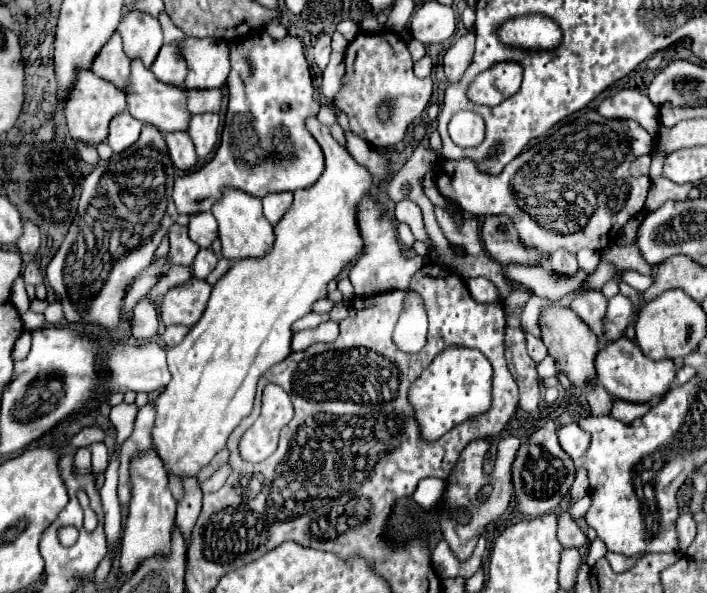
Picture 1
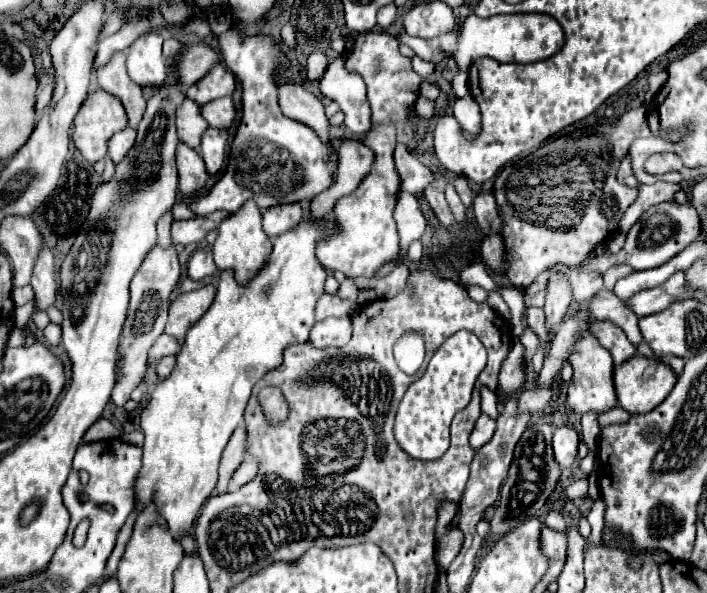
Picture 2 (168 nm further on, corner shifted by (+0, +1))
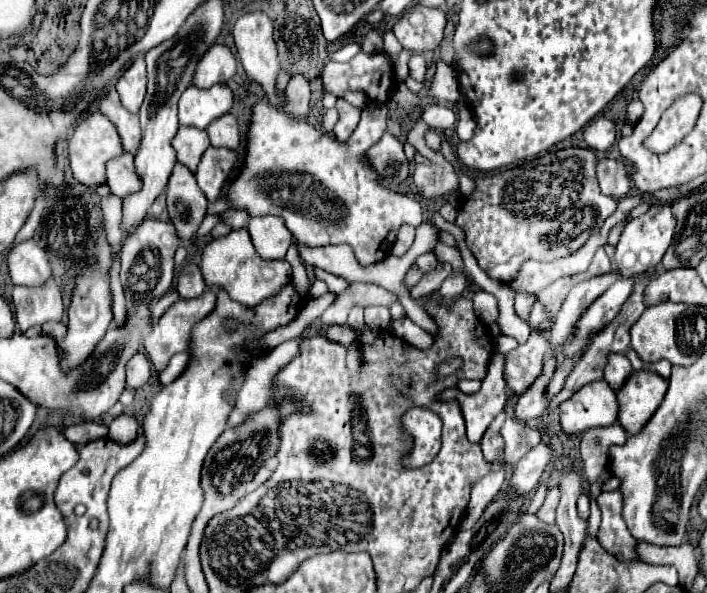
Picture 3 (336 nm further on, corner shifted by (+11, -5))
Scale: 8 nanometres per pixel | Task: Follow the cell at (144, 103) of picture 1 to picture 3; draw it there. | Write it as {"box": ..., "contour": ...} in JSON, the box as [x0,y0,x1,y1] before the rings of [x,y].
{"box":[173,126,209,172],"contour":[[[179,126],[175,138],[173,138],[173,148],[177,152],[177,160],[185,164],[189,170],[195,172],[201,154],[209,146],[209,138],[205,130],[193,130],[193,126]]]}

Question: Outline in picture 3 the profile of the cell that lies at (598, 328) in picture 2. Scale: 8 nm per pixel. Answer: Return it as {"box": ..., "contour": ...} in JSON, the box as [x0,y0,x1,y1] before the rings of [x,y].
{"box":[605,354,633,390],"contour":[[[611,354],[609,356],[609,362],[605,364],[605,380],[609,382],[609,386],[613,390],[617,390],[625,378],[633,372],[629,360],[625,358],[625,354]]]}

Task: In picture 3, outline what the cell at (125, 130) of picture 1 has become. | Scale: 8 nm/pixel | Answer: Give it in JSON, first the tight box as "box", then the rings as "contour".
{"box":[107,154,141,198],"contour":[[[121,154],[117,158],[111,158],[107,162],[107,186],[111,188],[111,192],[119,198],[137,192],[141,188],[139,178],[133,172],[133,156],[131,154]]]}

